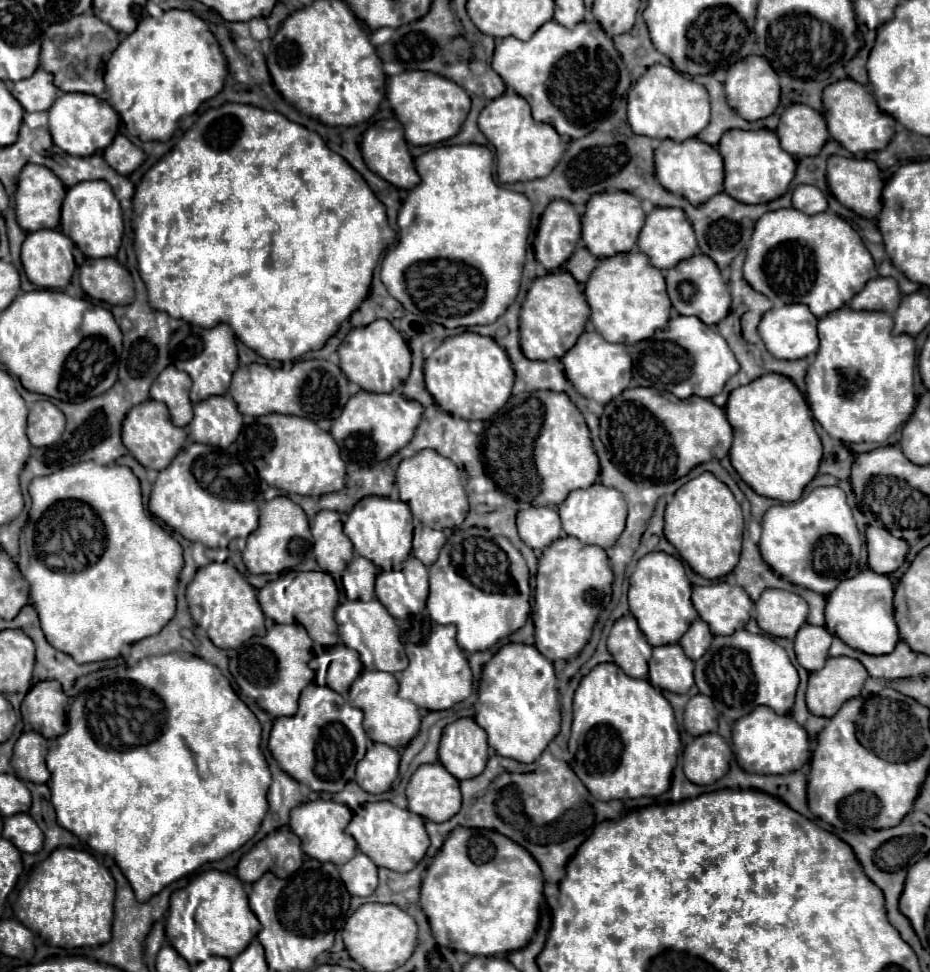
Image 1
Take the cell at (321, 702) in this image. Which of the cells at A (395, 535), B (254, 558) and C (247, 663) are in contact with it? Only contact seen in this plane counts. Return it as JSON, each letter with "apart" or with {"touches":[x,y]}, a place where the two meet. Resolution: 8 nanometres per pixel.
{"A":"apart","B":"apart","C":{"touches":[299,697]}}

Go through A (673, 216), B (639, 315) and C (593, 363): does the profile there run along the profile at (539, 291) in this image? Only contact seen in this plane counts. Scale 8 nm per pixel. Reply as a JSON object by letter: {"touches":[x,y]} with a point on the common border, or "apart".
{"A":"apart","B":{"touches":[586,303]},"C":{"touches":[575,343]}}

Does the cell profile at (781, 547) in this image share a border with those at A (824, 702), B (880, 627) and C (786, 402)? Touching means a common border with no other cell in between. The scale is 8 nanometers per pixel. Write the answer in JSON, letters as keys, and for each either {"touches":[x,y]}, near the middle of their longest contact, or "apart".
{"A":"apart","B":{"touches":[842,581]},"C":{"touches":[793,501]}}

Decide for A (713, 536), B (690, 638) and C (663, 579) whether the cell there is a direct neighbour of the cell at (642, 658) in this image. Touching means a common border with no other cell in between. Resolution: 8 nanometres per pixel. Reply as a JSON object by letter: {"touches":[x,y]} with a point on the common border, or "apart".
{"A":"apart","B":"apart","C":{"touches":[640,629]}}

